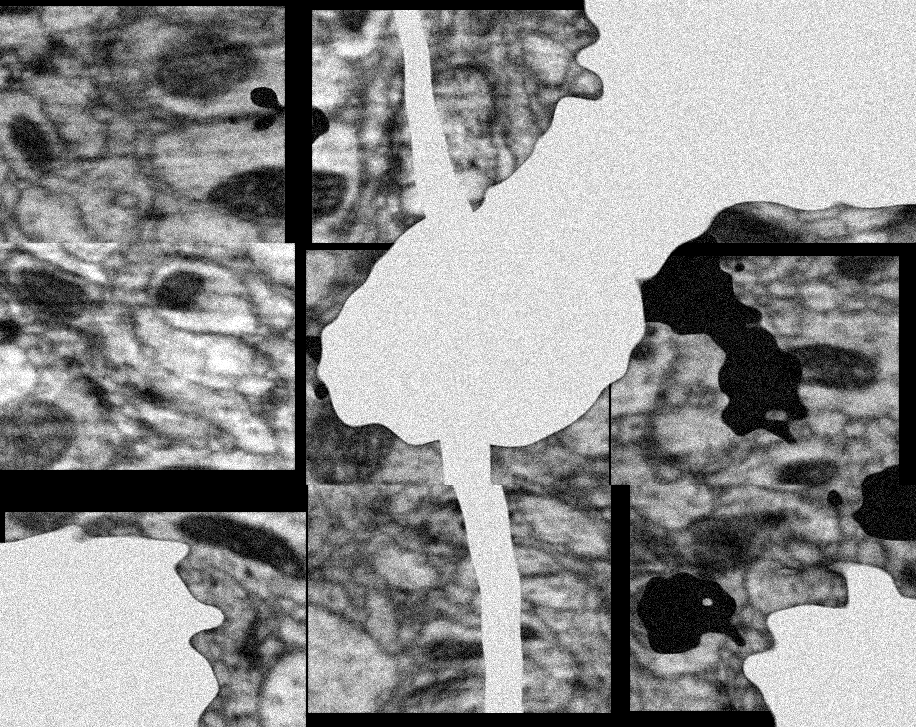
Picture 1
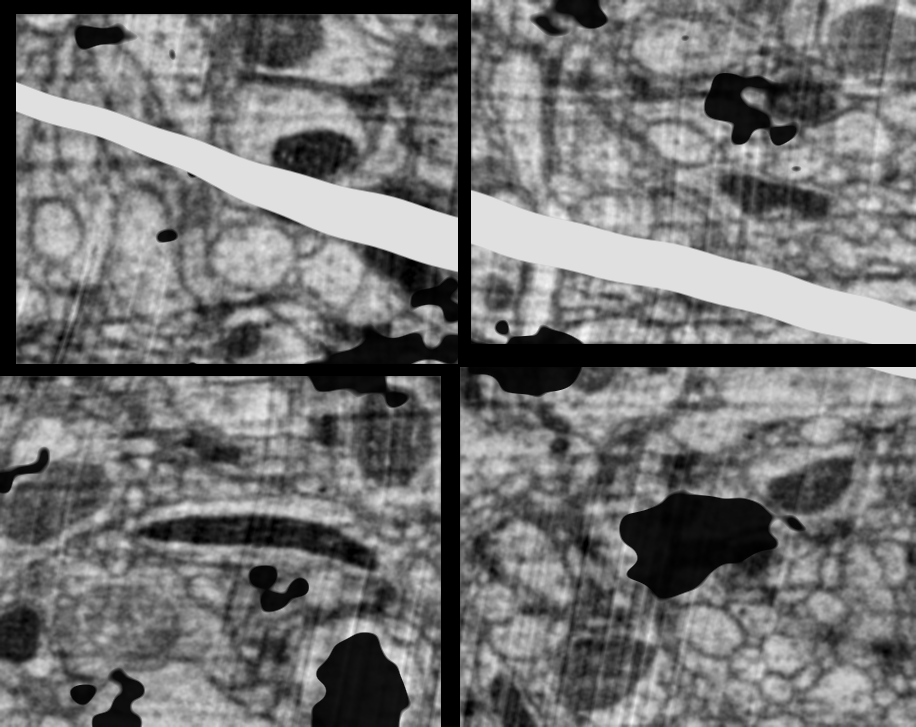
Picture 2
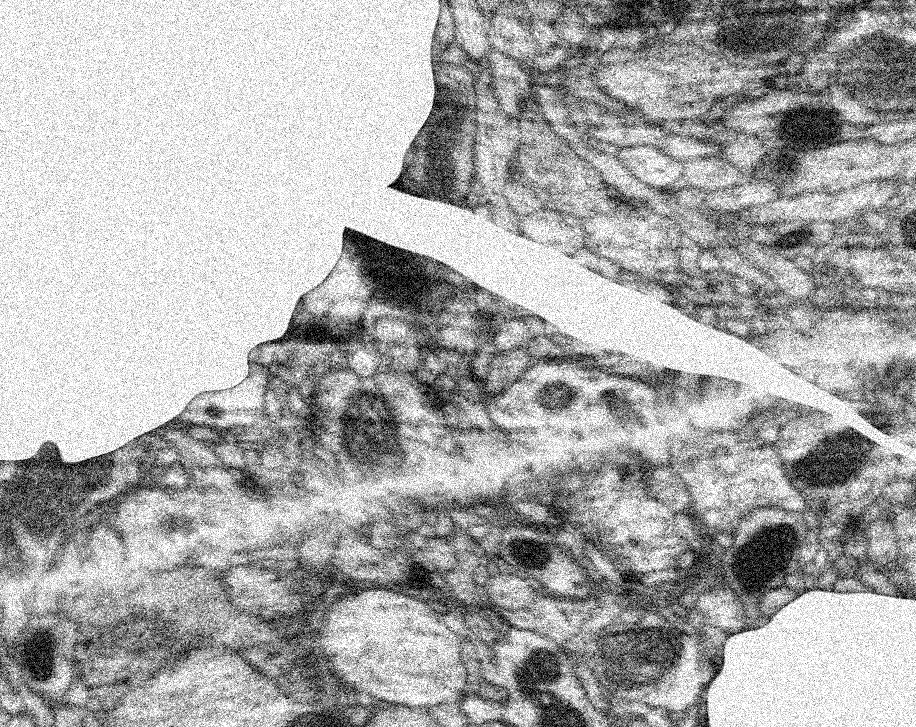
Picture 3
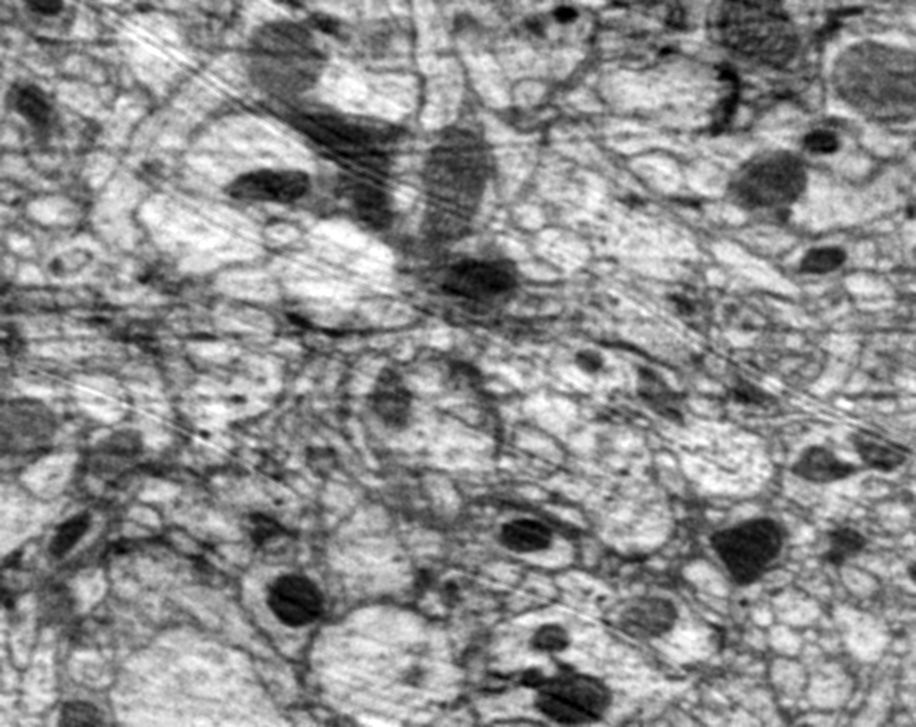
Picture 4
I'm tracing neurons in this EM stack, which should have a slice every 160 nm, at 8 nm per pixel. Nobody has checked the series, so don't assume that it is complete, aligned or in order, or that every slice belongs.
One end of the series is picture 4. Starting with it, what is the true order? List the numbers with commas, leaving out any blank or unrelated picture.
4, 3, 2, 1

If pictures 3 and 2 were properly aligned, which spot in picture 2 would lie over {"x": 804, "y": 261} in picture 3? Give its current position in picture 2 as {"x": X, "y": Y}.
{"x": 845, "y": 231}

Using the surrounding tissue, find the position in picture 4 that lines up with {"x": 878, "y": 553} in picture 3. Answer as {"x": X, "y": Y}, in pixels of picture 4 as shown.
{"x": 862, "y": 543}

